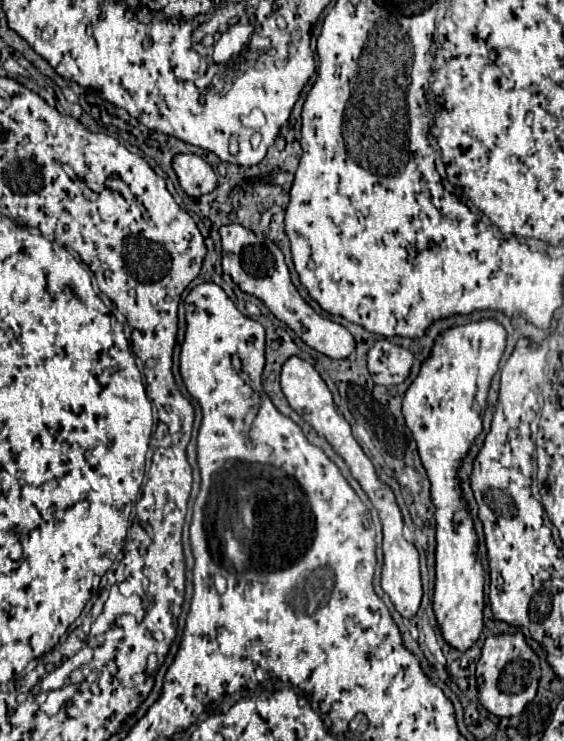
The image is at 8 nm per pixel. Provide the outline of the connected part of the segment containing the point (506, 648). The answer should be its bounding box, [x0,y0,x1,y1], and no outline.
[477,634,539,716]

